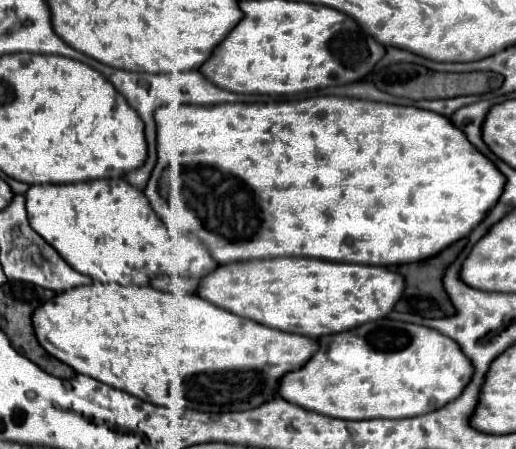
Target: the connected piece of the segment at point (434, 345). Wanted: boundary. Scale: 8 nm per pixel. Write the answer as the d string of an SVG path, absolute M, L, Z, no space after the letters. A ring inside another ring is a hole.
M377 320L349 332L321 336L317 356L305 368L285 374L281 398L343 420L401 419L421 416L457 400L473 376L473 364L449 336L427 326ZM337 412L337 414L335 414Z

